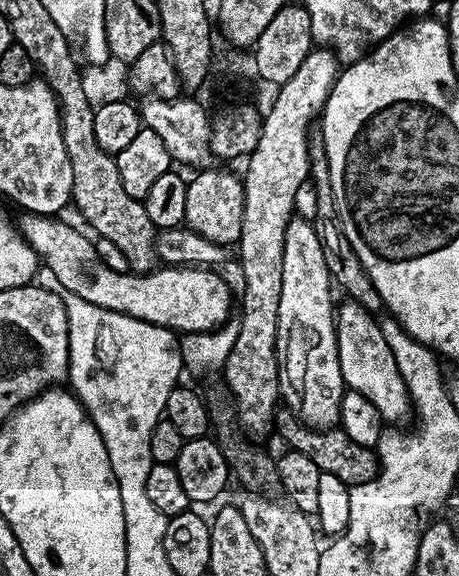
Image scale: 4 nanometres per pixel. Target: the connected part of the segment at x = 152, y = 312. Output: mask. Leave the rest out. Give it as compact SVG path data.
M24 212L19 216L20 233L32 246L39 261L52 269L53 276L60 281L61 291L90 304L98 304L108 310L120 310L126 316L134 316L138 320L184 334L207 334L209 330L217 329L229 321L231 314L228 313L234 310L232 290L224 283L223 276L216 274L220 272L215 269L165 265L147 272L119 274L102 264L95 241L91 237L88 239L82 231L75 230L70 223L59 222L59 217L46 214Z

